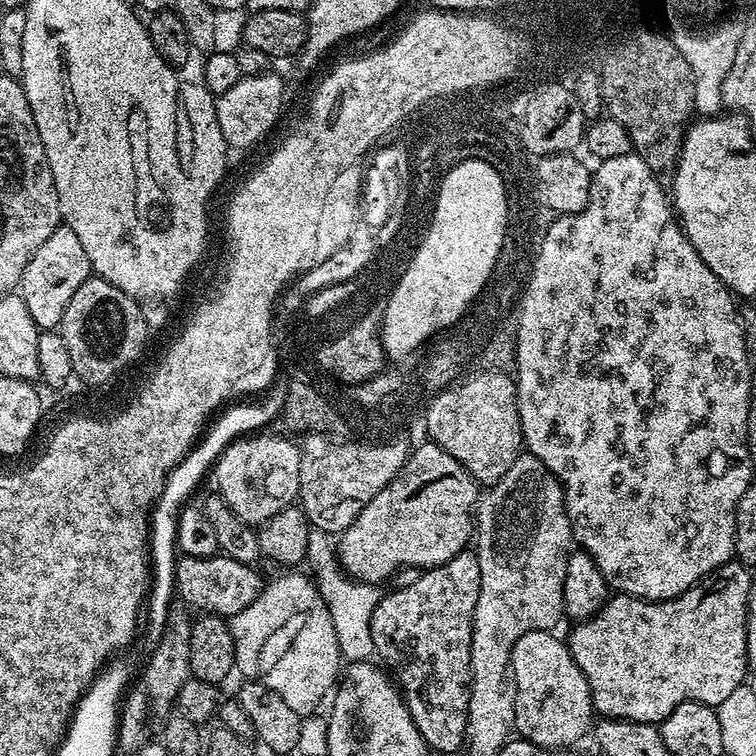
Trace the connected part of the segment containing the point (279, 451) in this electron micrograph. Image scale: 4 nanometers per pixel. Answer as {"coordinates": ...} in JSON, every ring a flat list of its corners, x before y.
{"coordinates":[[268,432,250,434,233,441,225,447,212,467,212,478,217,486,217,493,223,498,231,511,240,520,253,526,264,524,279,510,291,507,296,501,299,492,300,476,299,445,280,437,270,436]]}

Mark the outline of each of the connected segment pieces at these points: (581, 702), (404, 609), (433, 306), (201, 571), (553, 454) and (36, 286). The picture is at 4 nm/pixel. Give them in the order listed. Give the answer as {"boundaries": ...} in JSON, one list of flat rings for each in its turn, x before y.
{"boundaries":[[[551,631,522,634,522,638,518,638,518,642,514,642,512,647,510,665,510,679,516,684,515,731,530,743,549,750,568,748,571,744,578,743,587,732,589,735,594,724,590,686,586,682,578,662,574,662,567,643,561,637,559,640,558,637,552,635,556,634]],[[465,550,450,558,450,562,421,571,417,576,420,577,410,581,405,588,377,599,370,618,373,653,375,659,394,677,425,745,436,752,456,752,459,748,461,751,466,744,464,731,468,725,468,685,472,682,472,623,474,610,478,606,482,570,475,551]],[[469,163,453,171,450,177,446,178,444,183,444,193,438,194,438,210,436,211,436,225,430,228,427,242,422,244,420,248,420,256,415,256,414,263,408,267,406,274,403,275,401,281,395,281,394,287,391,289,391,296,387,298,384,312,382,311,382,319,380,322,380,341,384,347,385,357,389,361,400,360,403,356,411,357,417,351,416,340,420,346,427,345,433,338,439,337,441,334,449,331,459,320,464,319,466,313,475,305,477,297,484,288,489,287,490,281,493,279,493,267,491,266,492,253,498,248,498,231,505,227,505,215,507,214,507,192,508,189,500,176,498,170,492,172,492,168,483,166,483,164]],[[223,554,204,559,181,555,174,566,175,593,199,613,231,618,250,606,264,588,265,579,256,570]],[[635,154,623,156,622,158,610,158,601,160,595,165,592,173,592,185,590,186,590,199,588,205,582,211,575,212,573,216,557,215,552,221,546,236,542,241,541,249,538,250,536,261,530,269,530,275,526,280,526,287,523,289,523,327,521,335,518,336,516,359,514,361,514,379,516,381,516,401,518,402,518,414,520,415,520,425,524,435,524,448,527,455,538,458,543,464,556,475,556,480,564,488,564,505,566,514,572,523,572,539,583,551,594,558,602,578,606,578,609,589,625,596,637,596,639,600,672,600,675,596,682,595,686,590,690,590,704,576,709,576,716,568,729,563,734,556,734,518,736,517,736,507,738,498,746,494,749,484,753,483,754,466,750,462,748,453,748,403,750,402,750,386,754,383,753,377,748,377,748,363,750,357,748,348,744,345,744,325,738,315,737,301,733,293,728,291,728,287,723,284,716,275,702,262,698,250,689,242,680,227,680,221,670,203,669,193,659,184,660,181,655,172,646,166,646,162]],[[66,226,56,228,54,234,32,252,30,262,26,262,20,275,18,294,22,302,26,302,26,310,30,310,30,318,34,318,36,327,41,330,59,329,66,302,74,298,74,290,78,290,78,286,82,286,91,275,90,260,86,258,74,230]]]}

